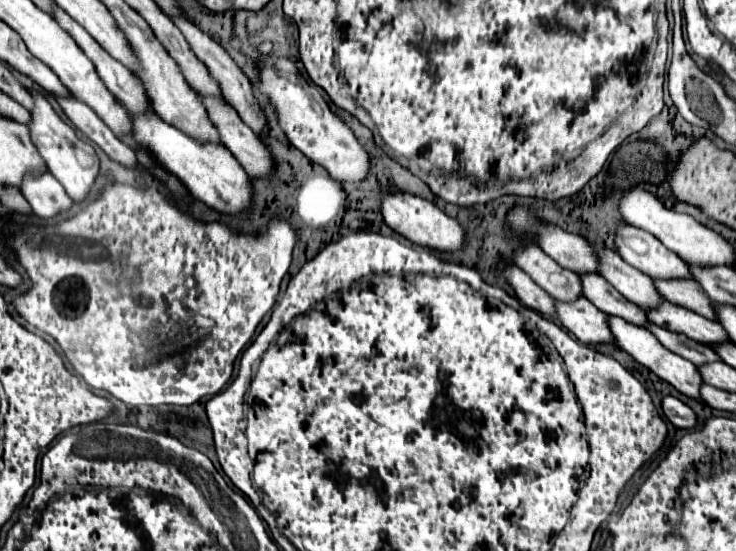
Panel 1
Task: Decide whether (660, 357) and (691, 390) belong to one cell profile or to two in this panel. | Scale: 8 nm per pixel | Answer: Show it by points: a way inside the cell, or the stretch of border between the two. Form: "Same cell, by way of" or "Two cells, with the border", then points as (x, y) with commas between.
Same cell, by way of (689, 389)

